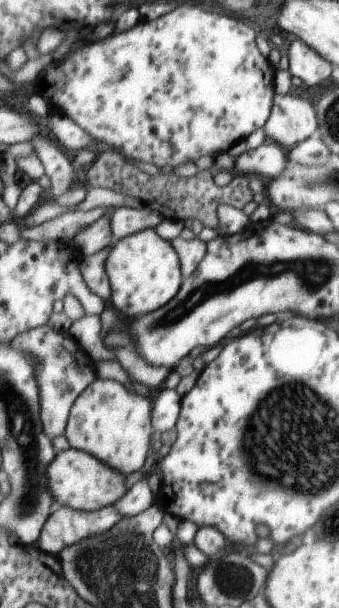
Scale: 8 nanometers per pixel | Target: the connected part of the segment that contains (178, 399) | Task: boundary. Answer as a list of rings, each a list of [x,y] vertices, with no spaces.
[[[165,388],[155,404],[155,431],[164,433],[178,426],[184,397],[177,389]]]

